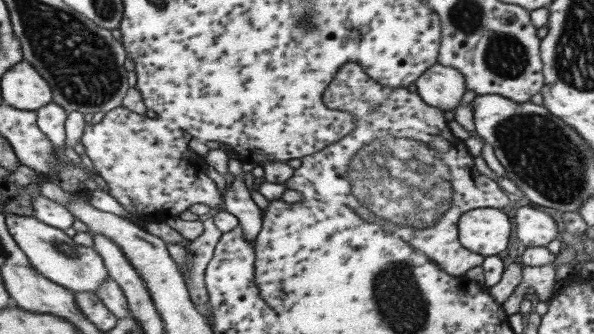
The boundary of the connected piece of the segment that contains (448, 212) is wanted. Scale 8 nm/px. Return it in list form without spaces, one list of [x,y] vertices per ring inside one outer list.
[[[356,63],[341,65],[321,95],[322,103],[331,110],[347,112],[354,119],[354,127],[342,139],[331,143],[311,155],[300,158],[301,165],[284,183],[286,189],[303,193],[305,199],[337,201],[349,207],[361,219],[377,225],[387,235],[395,225],[405,225],[405,243],[415,251],[427,256],[445,273],[463,277],[467,269],[481,265],[483,256],[464,249],[458,241],[457,221],[465,211],[480,207],[502,209],[508,199],[505,191],[495,181],[481,175],[475,169],[473,157],[464,141],[457,139],[449,130],[444,113],[426,105],[407,88],[382,86],[374,82]]]

